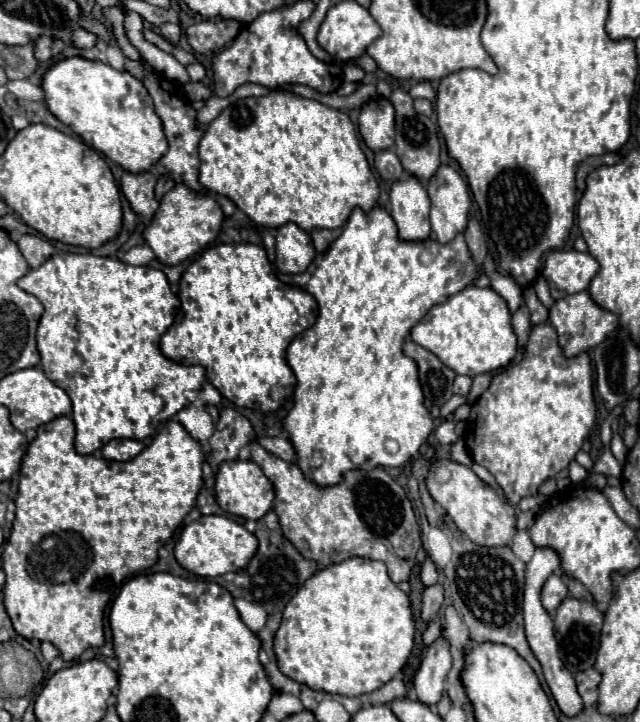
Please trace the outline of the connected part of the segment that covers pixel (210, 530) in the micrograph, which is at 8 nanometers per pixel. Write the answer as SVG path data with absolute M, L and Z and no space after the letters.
M202 516L200 520L194 520L188 526L184 526L182 536L174 548L174 554L180 566L186 568L188 572L194 572L204 578L214 578L214 576L242 570L248 564L248 560L254 556L256 548L258 548L256 536L250 534L242 524L234 522L232 518Z

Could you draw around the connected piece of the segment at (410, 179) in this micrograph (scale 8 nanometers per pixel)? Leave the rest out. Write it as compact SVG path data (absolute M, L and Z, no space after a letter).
M406 176L390 188L392 218L402 240L426 240L430 236L430 200L424 184L416 176Z

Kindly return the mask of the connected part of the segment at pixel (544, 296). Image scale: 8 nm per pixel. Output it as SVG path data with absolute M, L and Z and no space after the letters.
M542 275L537 278L533 284L533 288L535 289L536 294L542 304L544 304L544 306L546 306L548 309L551 308L552 304L554 304L554 300L551 297L548 282L546 282Z

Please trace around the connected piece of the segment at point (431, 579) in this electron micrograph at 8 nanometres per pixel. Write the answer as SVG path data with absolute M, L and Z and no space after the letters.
M426 556L424 564L422 564L422 582L428 586L428 584L434 584L438 580L438 570L434 566L434 562L430 560L430 556Z

